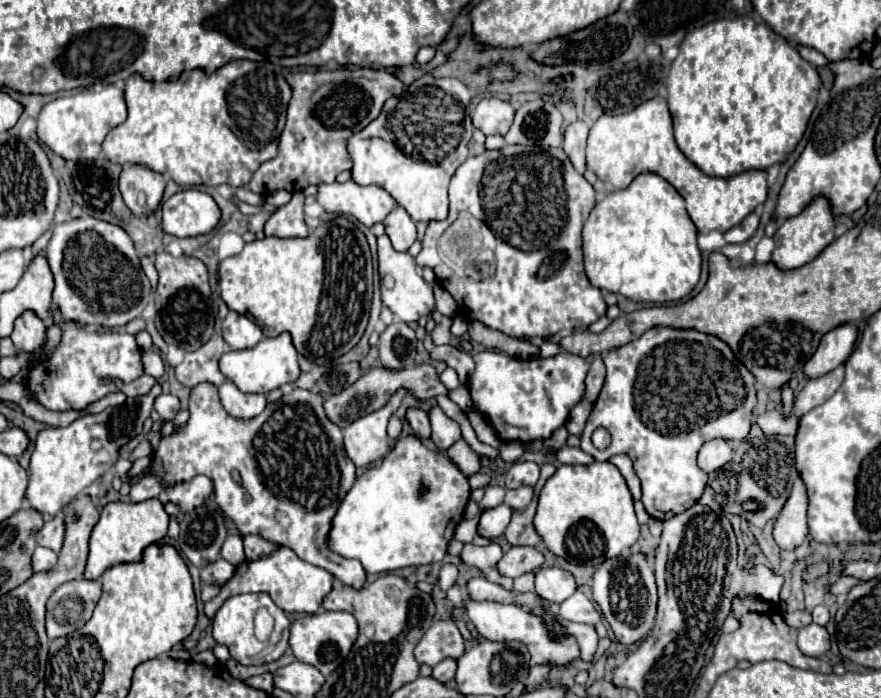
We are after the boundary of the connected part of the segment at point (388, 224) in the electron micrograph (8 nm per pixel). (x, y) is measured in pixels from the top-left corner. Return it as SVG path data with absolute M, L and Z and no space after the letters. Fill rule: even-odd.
M396 207L390 211L390 215L384 219L384 227L396 251L408 251L408 247L416 241L414 221L402 207Z

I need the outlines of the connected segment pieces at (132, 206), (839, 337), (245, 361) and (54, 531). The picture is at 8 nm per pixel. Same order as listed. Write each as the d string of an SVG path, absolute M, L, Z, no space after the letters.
M124 165L120 173L120 193L128 209L136 215L152 215L162 201L166 179L142 165Z
M850 323L826 333L818 345L818 351L804 365L806 379L818 379L820 375L826 375L828 371L834 371L838 365L842 365L852 353L856 337L858 329Z
M288 333L278 337L266 337L252 349L242 351L228 351L220 359L220 371L228 381L232 381L244 393L270 393L272 389L282 387L284 383L294 383L300 377L298 367L298 353L290 341Z
M54 517L54 519L46 521L44 527L36 533L36 541L38 541L38 545L48 547L54 553L58 553L64 543L64 519Z

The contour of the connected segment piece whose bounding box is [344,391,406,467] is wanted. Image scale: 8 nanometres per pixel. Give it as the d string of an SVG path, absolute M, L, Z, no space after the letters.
M396 391L396 395L380 411L360 417L344 429L344 449L356 467L366 467L390 451L386 425L398 411L404 395L404 391Z

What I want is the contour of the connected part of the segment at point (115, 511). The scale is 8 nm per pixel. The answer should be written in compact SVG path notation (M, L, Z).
M154 497L140 503L112 501L102 507L100 519L90 537L90 555L84 571L84 579L98 579L102 573L118 563L132 563L142 559L142 549L150 543L158 543L168 531L168 513L164 505Z

